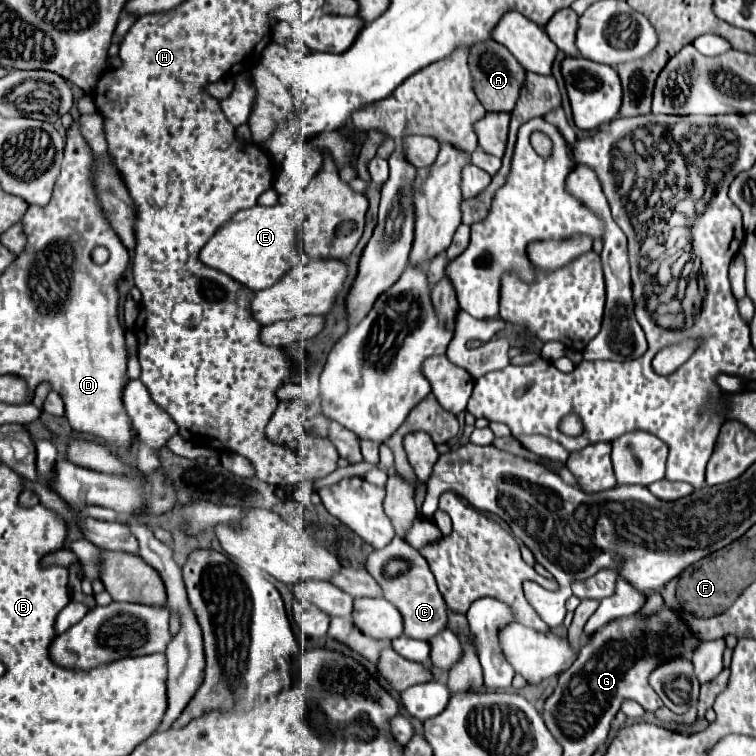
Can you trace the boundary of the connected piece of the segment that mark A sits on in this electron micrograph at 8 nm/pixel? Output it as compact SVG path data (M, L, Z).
M494 40L488 42L476 42L470 48L470 70L474 76L474 88L478 92L478 98L482 106L488 112L512 112L518 98L520 90L526 80L526 70L520 66L520 62L510 54L510 50Z

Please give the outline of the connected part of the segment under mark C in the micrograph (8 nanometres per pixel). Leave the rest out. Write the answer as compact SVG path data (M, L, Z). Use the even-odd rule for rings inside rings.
M394 538L386 548L382 550L374 550L368 560L366 560L366 570L374 576L374 580L382 586L384 598L388 602L392 602L404 616L404 634L408 638L416 638L416 640L430 640L434 634L440 634L446 628L446 602L442 598L442 594L436 588L436 580L430 572L430 566L426 562L426 558L422 558L422 554L414 548L408 546L408 542L404 538ZM390 558L404 558L410 562L410 570L404 574L398 574L394 578L388 578L382 568L386 566L386 562Z

